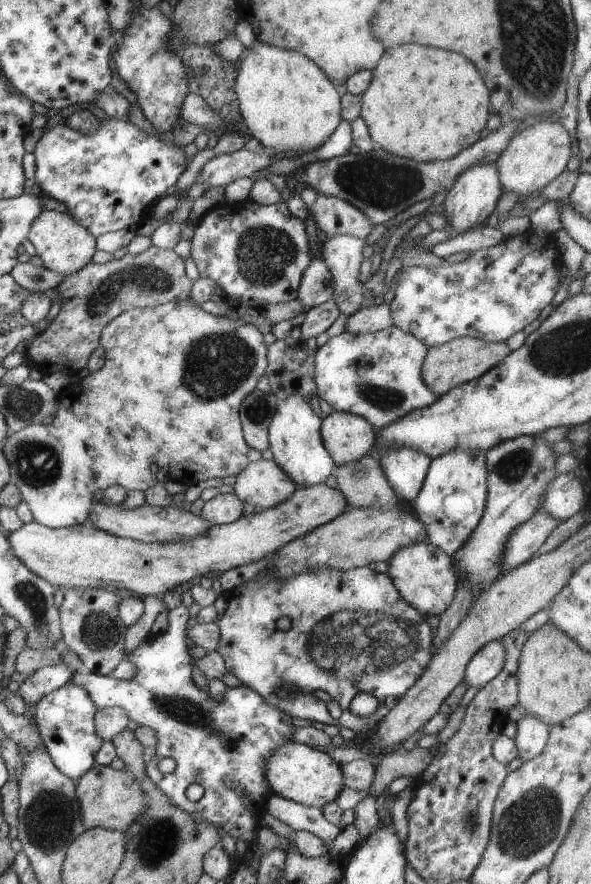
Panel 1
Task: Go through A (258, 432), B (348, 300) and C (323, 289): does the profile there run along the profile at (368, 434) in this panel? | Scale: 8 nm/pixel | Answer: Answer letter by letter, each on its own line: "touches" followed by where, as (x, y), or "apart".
A: apart
B: apart
C: apart

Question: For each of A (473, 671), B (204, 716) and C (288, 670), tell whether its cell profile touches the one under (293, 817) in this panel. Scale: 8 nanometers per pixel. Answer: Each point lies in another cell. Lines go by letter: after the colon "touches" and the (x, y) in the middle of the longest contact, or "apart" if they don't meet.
A: apart
B: touches (265, 800)
C: apart

